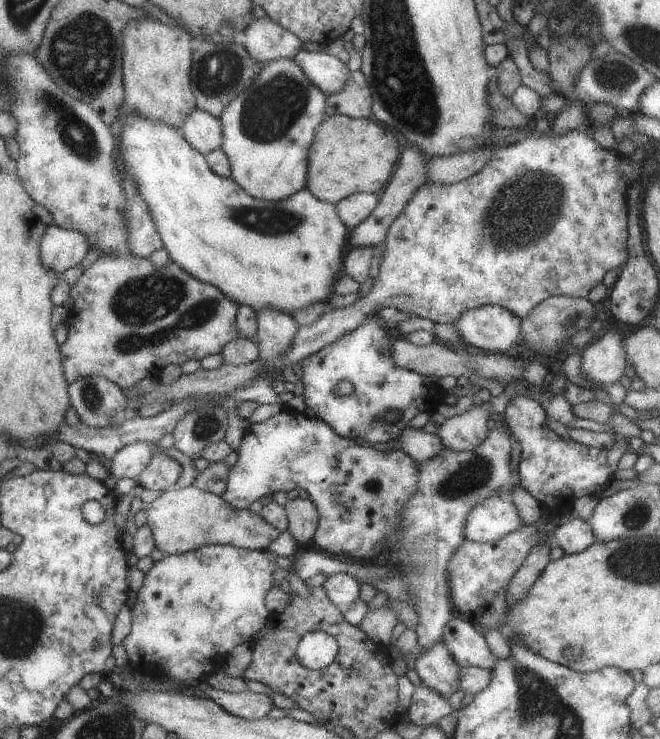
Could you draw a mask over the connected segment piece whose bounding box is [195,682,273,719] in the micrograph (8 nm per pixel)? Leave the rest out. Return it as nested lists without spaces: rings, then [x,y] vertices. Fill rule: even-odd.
[[[204,682],[195,684],[195,687],[225,712],[241,718],[258,719],[265,717],[273,707],[271,698],[261,693],[253,693],[248,690],[230,693],[214,689]]]

